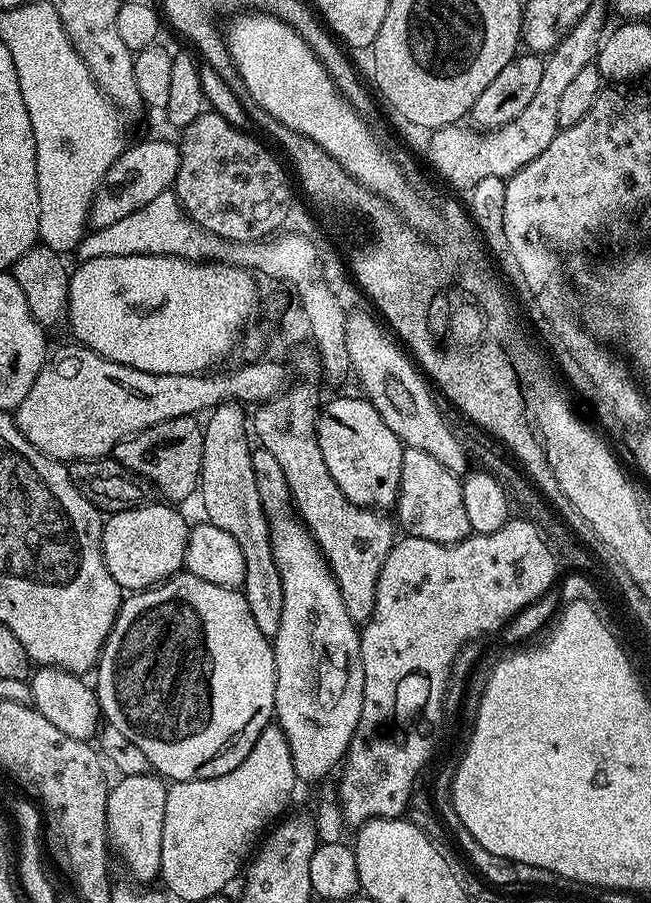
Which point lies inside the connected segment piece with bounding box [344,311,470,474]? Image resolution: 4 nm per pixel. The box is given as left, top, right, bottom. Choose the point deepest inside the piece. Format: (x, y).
(392, 382)

